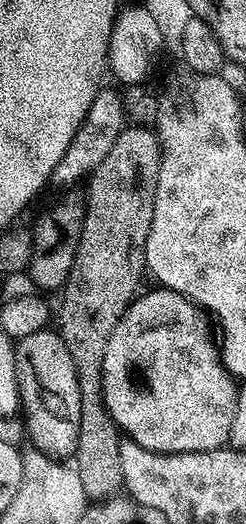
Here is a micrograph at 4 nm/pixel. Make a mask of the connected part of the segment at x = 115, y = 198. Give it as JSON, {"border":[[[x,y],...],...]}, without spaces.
{"border":[[[131,124],[124,128],[120,135],[117,136],[117,140],[113,143],[113,148],[110,149],[108,153],[106,153],[105,160],[101,161],[100,166],[92,171],[89,178],[86,179],[85,187],[87,186],[87,194],[85,193],[85,205],[83,207],[83,227],[81,228],[81,240],[77,244],[77,256],[73,256],[73,268],[69,272],[69,280],[67,283],[63,285],[63,289],[61,291],[61,297],[63,297],[63,303],[60,306],[57,306],[57,333],[61,336],[61,340],[65,340],[65,348],[69,348],[69,360],[73,360],[73,368],[75,369],[75,375],[79,378],[80,384],[80,392],[81,392],[81,418],[80,422],[83,424],[83,430],[87,430],[87,426],[103,426],[103,430],[107,430],[107,426],[112,426],[115,421],[112,419],[110,422],[107,422],[108,418],[110,418],[107,409],[103,404],[103,361],[105,360],[105,344],[109,344],[109,336],[113,332],[113,328],[117,328],[117,324],[121,320],[121,316],[126,312],[129,308],[129,304],[134,300],[134,298],[140,293],[141,287],[139,285],[143,282],[143,274],[145,278],[145,271],[147,270],[147,257],[145,256],[145,244],[149,240],[149,228],[153,224],[153,204],[155,203],[155,193],[157,192],[157,176],[159,175],[159,169],[161,168],[161,156],[163,155],[163,149],[159,146],[159,135],[156,133],[154,129],[140,126],[138,124]]]}

